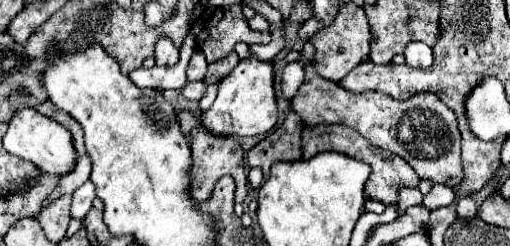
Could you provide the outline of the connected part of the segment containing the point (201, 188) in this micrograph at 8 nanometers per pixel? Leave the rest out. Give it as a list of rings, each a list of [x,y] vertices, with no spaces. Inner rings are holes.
[[[196,128],[192,132],[192,168],[190,168],[190,192],[196,200],[208,200],[214,184],[224,174],[232,176],[236,182],[236,202],[244,202],[248,194],[248,176],[244,166],[244,148],[236,138],[212,138],[212,134],[204,134],[204,130]]]

